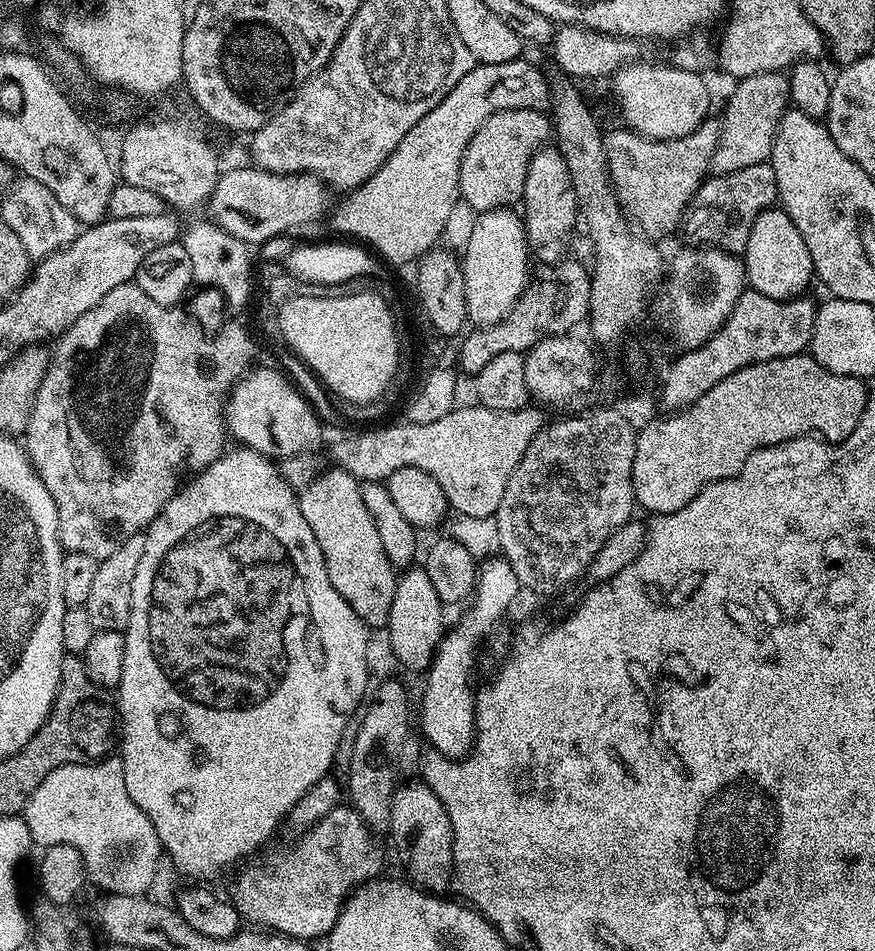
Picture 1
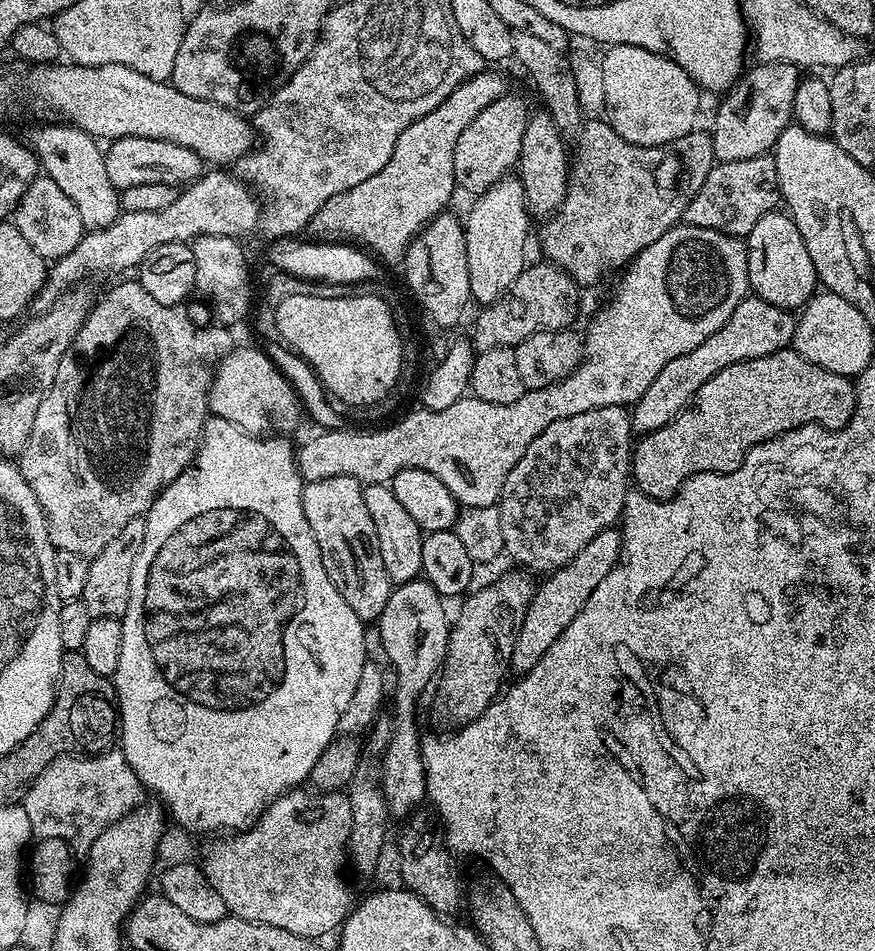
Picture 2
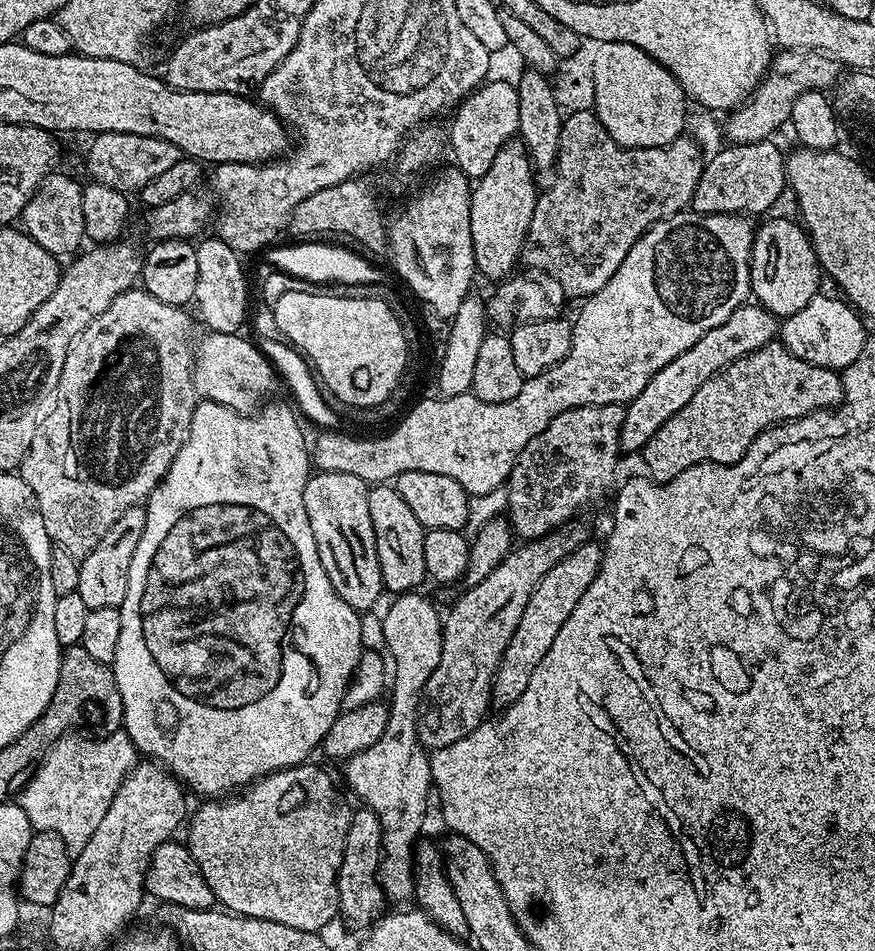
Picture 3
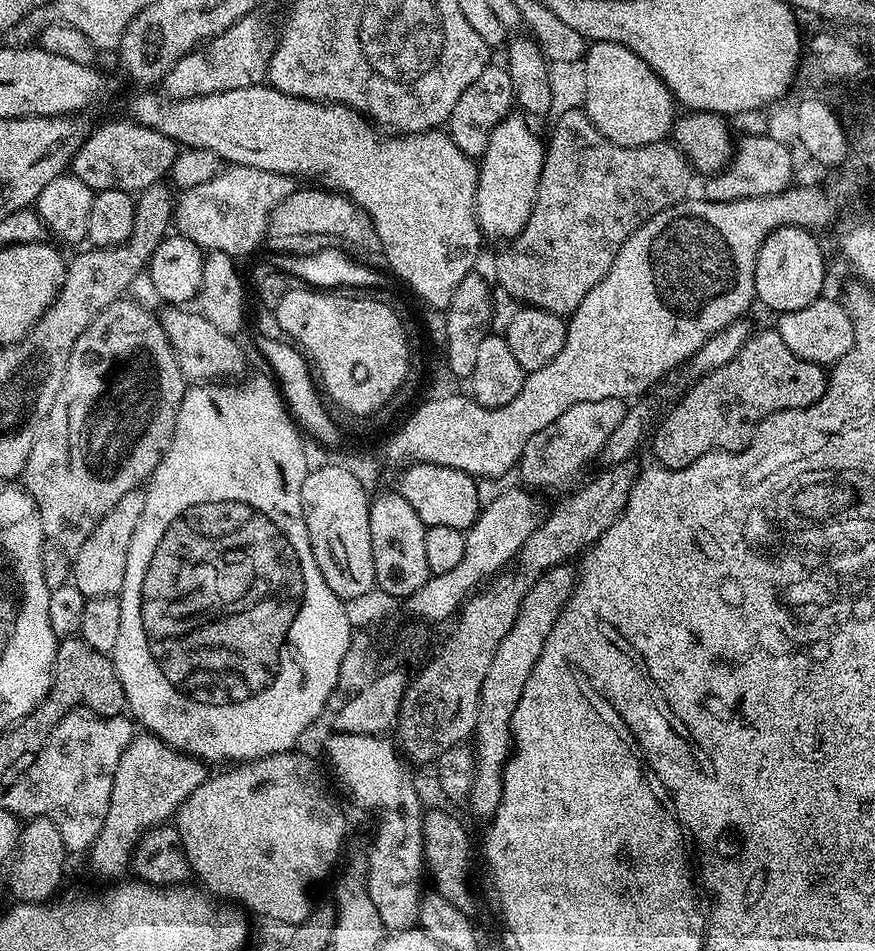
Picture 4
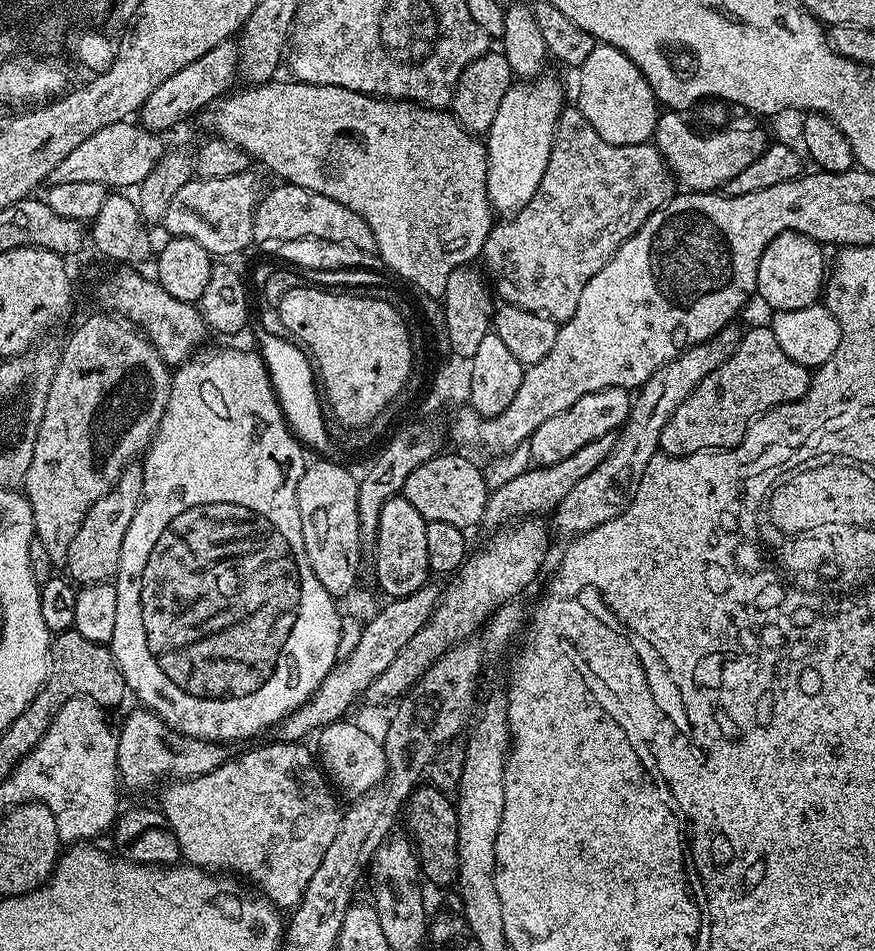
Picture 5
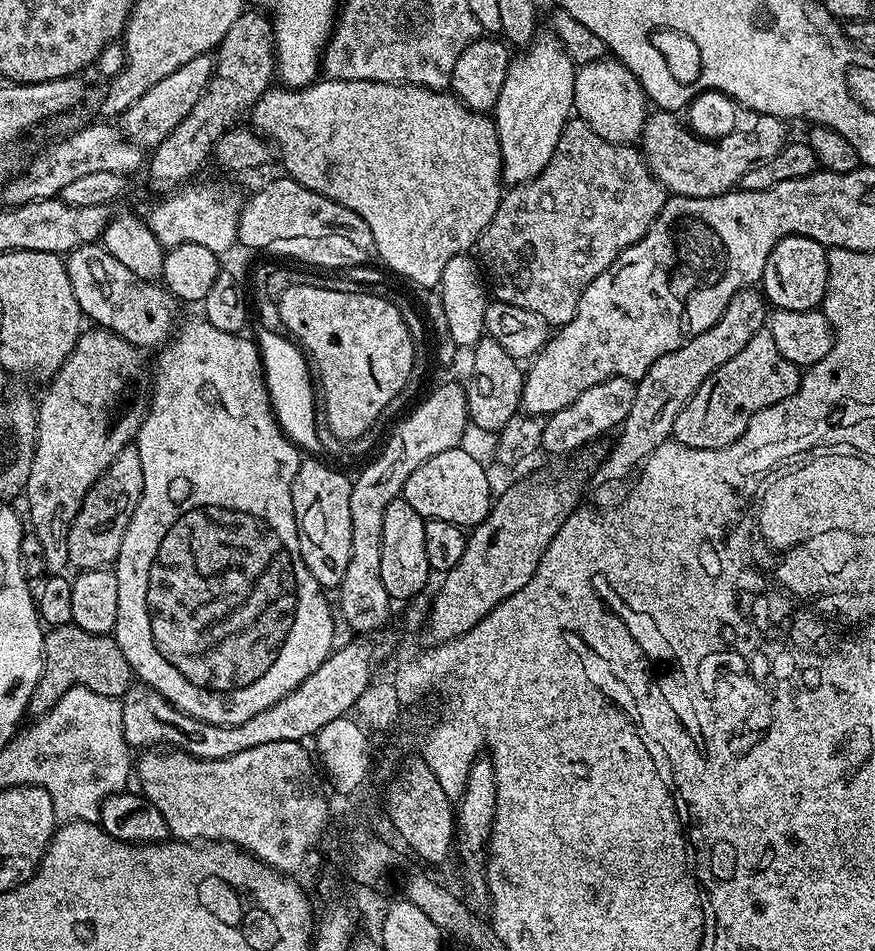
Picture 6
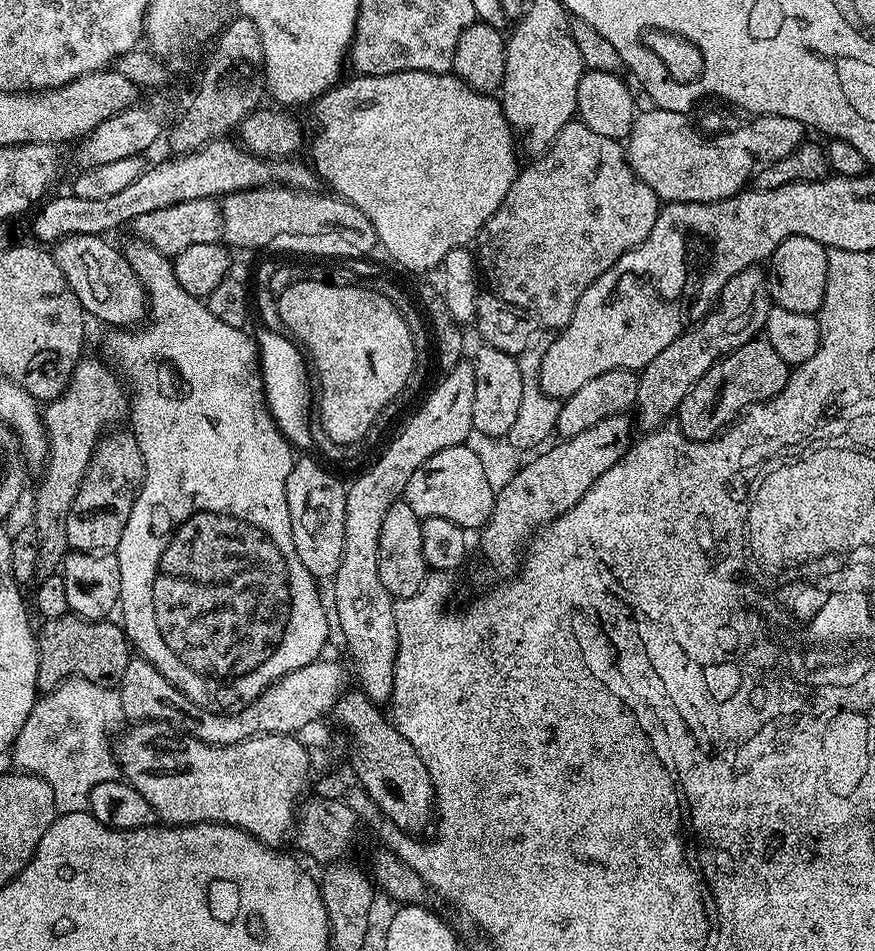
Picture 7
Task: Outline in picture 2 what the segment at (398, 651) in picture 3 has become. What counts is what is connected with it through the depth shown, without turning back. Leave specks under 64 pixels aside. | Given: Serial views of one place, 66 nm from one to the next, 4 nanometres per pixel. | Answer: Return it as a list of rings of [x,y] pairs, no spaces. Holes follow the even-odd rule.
[[[417,578],[397,584],[393,587],[390,598],[386,602],[386,610],[382,610],[378,627],[380,627],[380,644],[396,671],[396,716],[392,720],[392,737],[388,739],[388,746],[382,753],[380,764],[380,787],[384,790],[384,797],[388,803],[388,811],[393,817],[408,818],[417,811],[420,803],[425,803],[428,795],[426,778],[424,777],[424,763],[422,762],[422,735],[416,729],[416,703],[420,695],[437,679],[438,673],[444,666],[444,659],[448,653],[448,633],[450,631],[450,612],[444,609],[445,601],[430,586],[428,581]]]

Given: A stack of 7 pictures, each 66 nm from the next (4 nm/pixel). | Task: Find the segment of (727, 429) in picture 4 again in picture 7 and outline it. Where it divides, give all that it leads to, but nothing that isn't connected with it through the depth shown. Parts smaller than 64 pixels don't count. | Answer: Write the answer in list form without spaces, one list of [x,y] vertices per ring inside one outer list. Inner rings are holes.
[[[757,338],[746,342],[738,350],[734,350],[730,355],[724,356],[686,394],[686,398],[681,402],[678,409],[678,427],[686,434],[686,438],[691,440],[712,440],[717,434],[729,427],[741,414],[748,411],[754,404],[761,404],[764,400],[772,400],[786,386],[790,378],[790,366],[770,346],[767,338]]]

